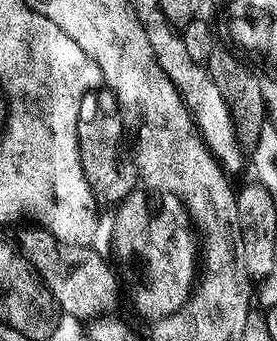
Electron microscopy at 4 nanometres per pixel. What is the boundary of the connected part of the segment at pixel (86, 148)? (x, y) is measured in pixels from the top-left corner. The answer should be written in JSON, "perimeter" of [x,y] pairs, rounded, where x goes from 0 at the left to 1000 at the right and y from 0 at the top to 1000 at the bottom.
{"perimeter":[[[368,261],[350,270],[354,317],[329,337],[300,334],[282,352],[282,446],[289,496],[303,496],[303,531],[332,554],[357,598],[422,601],[502,545],[498,501],[477,469],[455,457],[455,431],[440,422],[440,361],[448,340],[412,276]]]}

